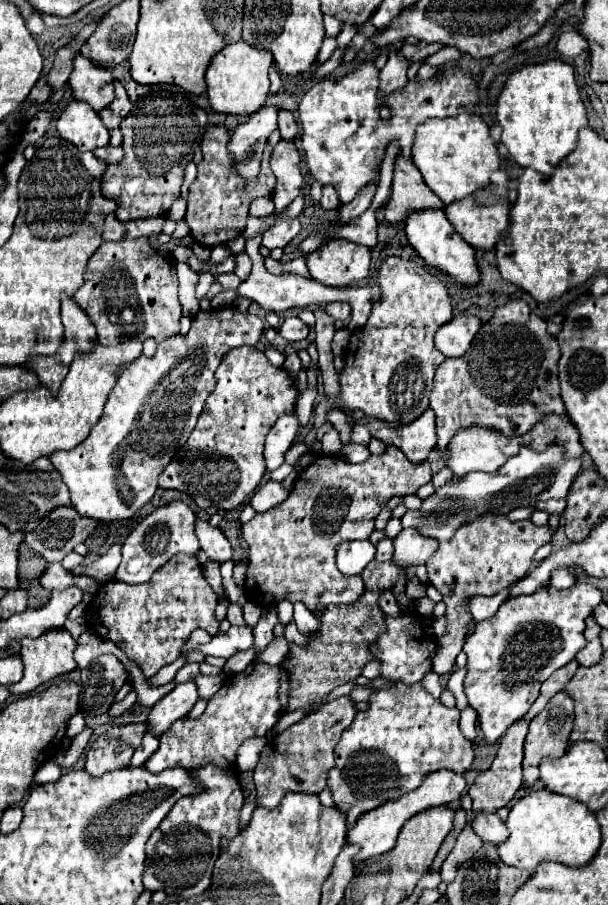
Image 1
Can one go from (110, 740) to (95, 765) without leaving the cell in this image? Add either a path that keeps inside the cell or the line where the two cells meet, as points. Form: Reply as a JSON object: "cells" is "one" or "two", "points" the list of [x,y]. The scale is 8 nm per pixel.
{"cells":"one","points":[[103,762]]}

